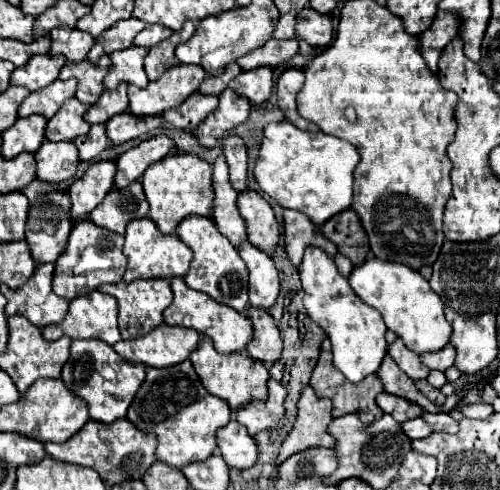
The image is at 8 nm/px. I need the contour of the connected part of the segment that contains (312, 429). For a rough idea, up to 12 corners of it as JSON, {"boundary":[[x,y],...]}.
{"boundary":[[305,387],[277,465],[311,447],[331,449],[329,399]]}

